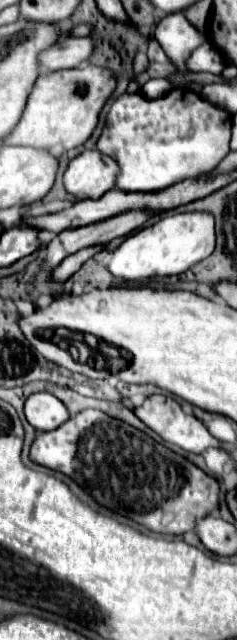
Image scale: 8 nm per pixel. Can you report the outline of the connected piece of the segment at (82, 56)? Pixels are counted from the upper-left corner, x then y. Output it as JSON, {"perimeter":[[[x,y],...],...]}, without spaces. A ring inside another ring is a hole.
{"perimeter":[[[90,36],[66,38],[64,42],[52,46],[40,56],[44,72],[54,72],[62,68],[76,68],[84,64],[94,54],[94,42]]]}

